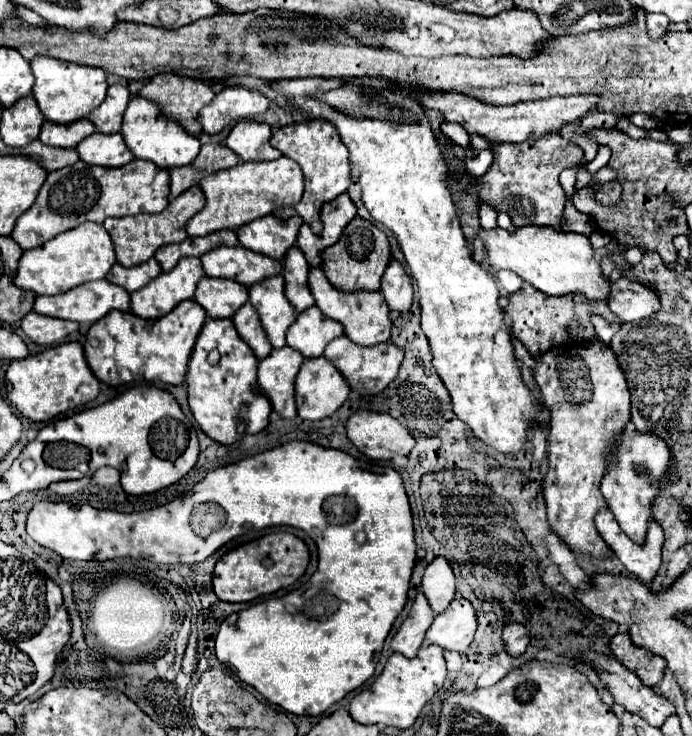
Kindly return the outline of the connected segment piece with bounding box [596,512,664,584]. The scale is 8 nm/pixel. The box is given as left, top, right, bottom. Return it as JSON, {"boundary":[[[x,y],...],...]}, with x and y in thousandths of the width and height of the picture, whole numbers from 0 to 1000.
{"boundary":[[[864,696],[861,717],[910,780],[916,780],[931,793],[945,788],[957,766],[960,736],[960,723],[948,707],[942,709],[942,717],[936,717],[934,739],[913,739],[913,734],[908,734],[908,728],[902,728],[899,717],[890,712],[884,696]]]}

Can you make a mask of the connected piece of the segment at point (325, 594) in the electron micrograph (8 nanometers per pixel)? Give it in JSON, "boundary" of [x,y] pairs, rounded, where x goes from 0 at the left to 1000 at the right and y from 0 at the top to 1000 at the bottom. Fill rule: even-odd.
{"boundary":[[[425,598],[367,622],[315,635],[266,674],[220,693],[176,698],[142,693],[127,685],[113,690],[95,682],[61,679],[49,685],[38,709],[40,726],[58,742],[84,750],[90,758],[162,761],[185,755],[225,766],[295,764],[335,731],[390,715],[425,715],[445,723],[460,739],[460,774],[445,788],[445,799],[436,810],[413,807],[410,813],[390,813],[329,837],[312,861],[312,894],[350,927],[367,932],[387,954],[428,973],[460,973],[491,954],[503,940],[520,935],[540,916],[555,870],[590,813],[601,736],[590,674],[569,636],[558,633],[558,644],[543,644],[526,639],[520,628],[497,611]],[[410,818],[425,821],[431,834],[413,832]]]}

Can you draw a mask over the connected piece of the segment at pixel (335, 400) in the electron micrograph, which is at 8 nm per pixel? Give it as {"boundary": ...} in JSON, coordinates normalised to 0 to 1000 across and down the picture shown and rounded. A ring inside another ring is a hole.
{"boundary":[[[468,484],[439,489],[428,511],[431,565],[439,571],[465,571],[480,565],[506,535],[500,514]]]}

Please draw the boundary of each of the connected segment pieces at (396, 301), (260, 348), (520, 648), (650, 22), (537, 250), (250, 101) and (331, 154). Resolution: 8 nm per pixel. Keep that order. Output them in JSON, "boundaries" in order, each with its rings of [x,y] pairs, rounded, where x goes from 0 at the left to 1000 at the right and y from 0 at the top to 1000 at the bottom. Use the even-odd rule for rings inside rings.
{"boundaries":[[[[569,351],[564,353],[564,359],[552,375],[552,391],[549,394],[552,394],[564,421],[587,424],[595,416],[595,402],[598,402],[595,378],[584,367],[584,361]]],[[[355,410],[338,429],[335,438],[341,440],[341,448],[347,451],[347,457],[358,465],[358,470],[367,476],[373,489],[382,489],[390,478],[393,478],[393,467],[384,459],[384,451],[379,446],[376,429],[370,424],[370,418]]],[[[734,848],[728,853],[728,878],[737,891],[754,891],[766,875],[762,856],[754,848]]],[[[936,19],[934,22],[934,38],[936,38],[936,49],[939,52],[957,52],[960,43],[965,43],[965,22],[960,19]]],[[[757,307],[743,318],[725,310],[694,313],[688,321],[685,353],[705,359],[714,367],[731,364],[749,370],[757,383],[792,402],[844,399],[850,408],[876,408],[882,399],[882,378],[870,372],[858,353],[855,332],[850,332],[847,321],[832,315],[806,315],[792,307]]],[[[324,117],[303,141],[298,141],[289,152],[289,166],[295,179],[312,182],[329,168],[364,160],[370,155],[382,155],[390,144],[390,136],[373,125],[350,117]]],[[[439,163],[439,166],[425,166],[416,171],[402,174],[393,188],[390,196],[396,201],[402,201],[413,215],[428,217],[439,234],[439,245],[442,245],[442,255],[439,255],[439,266],[431,277],[425,280],[413,280],[413,283],[402,283],[399,293],[408,296],[419,296],[419,293],[434,293],[454,318],[462,318],[465,302],[462,302],[462,283],[465,277],[483,272],[486,266],[491,266],[494,261],[500,261],[500,255],[506,253],[506,236],[503,236],[503,204],[497,201],[486,174],[471,166],[471,163]]]]}

